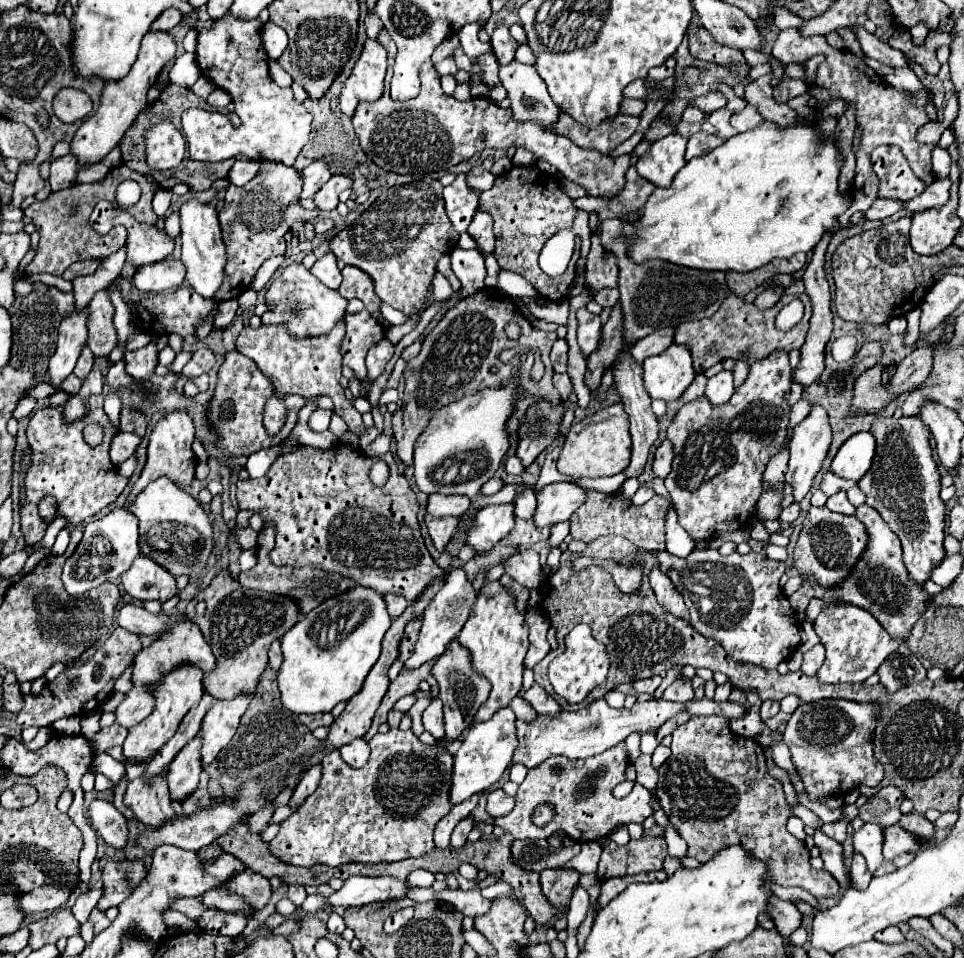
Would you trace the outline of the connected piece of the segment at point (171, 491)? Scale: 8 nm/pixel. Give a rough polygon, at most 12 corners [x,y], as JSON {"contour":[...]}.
{"contour":[[158,477],[128,509],[140,551],[174,577],[212,553],[212,525],[190,493]]}

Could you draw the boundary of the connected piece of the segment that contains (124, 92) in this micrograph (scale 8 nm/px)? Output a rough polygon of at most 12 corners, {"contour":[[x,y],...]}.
{"contour":[[148,31],[130,73],[108,81],[98,111],[72,139],[78,163],[98,163],[124,137],[162,67],[168,31]]}

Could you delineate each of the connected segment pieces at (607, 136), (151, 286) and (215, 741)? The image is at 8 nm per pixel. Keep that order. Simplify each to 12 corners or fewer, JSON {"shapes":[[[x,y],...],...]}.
{"shapes":[[[560,113],[554,133],[578,147],[608,155],[638,127],[638,117],[618,113],[596,129]],[[174,259],[134,273],[140,295],[180,287],[184,265]],[[254,695],[216,701],[202,721],[202,763],[230,743]]]}

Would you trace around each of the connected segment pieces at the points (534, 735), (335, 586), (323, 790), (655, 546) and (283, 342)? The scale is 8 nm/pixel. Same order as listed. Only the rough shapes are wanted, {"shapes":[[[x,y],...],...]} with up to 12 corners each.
{"shapes":[[[604,699],[554,717],[516,721],[512,763],[586,759],[630,733],[656,733],[678,713],[746,715],[736,701]],[[272,527],[258,533],[258,563],[248,589],[290,597],[302,611],[356,585],[314,567],[276,567]],[[390,729],[318,789],[270,851],[396,863],[434,851],[452,809],[446,739]],[[590,491],[570,517],[586,543],[622,535],[662,551],[666,507],[654,495],[642,507],[618,493]],[[344,321],[292,339],[280,325],[244,327],[236,349],[280,395],[328,395],[350,431],[362,415],[340,385]]]}

